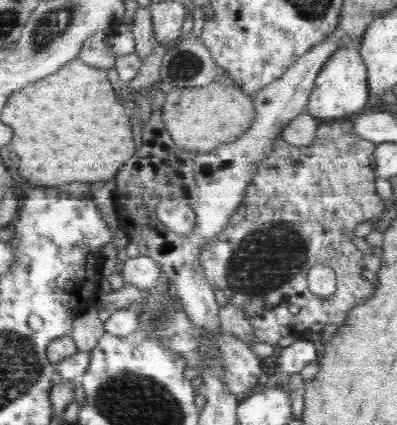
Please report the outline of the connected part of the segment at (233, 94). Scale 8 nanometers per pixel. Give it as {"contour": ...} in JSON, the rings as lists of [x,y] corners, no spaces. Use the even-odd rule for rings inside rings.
{"contour":[[[218,80],[204,87],[167,88],[167,96],[161,106],[166,131],[180,148],[212,152],[220,144],[234,141],[252,124],[255,104],[247,93],[236,85],[224,85]]]}

